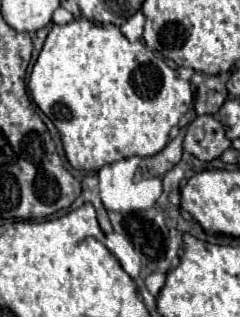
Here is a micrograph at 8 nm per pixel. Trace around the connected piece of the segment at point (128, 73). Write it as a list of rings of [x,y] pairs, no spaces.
[[[89,19],[53,25],[31,71],[29,91],[37,107],[55,123],[61,139],[65,139],[67,161],[81,171],[99,171],[103,165],[119,159],[159,153],[167,145],[171,129],[189,111],[193,101],[189,81],[181,79],[157,53],[149,51],[141,41],[129,43],[117,25],[103,25]]]

